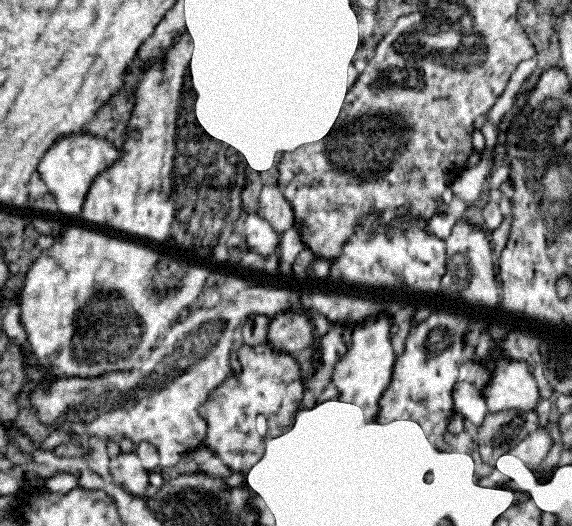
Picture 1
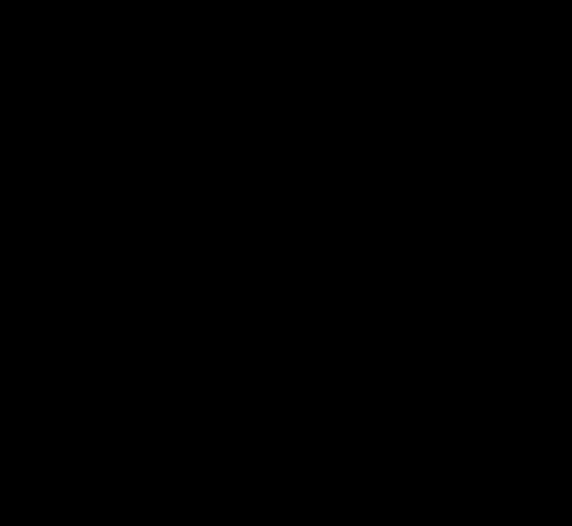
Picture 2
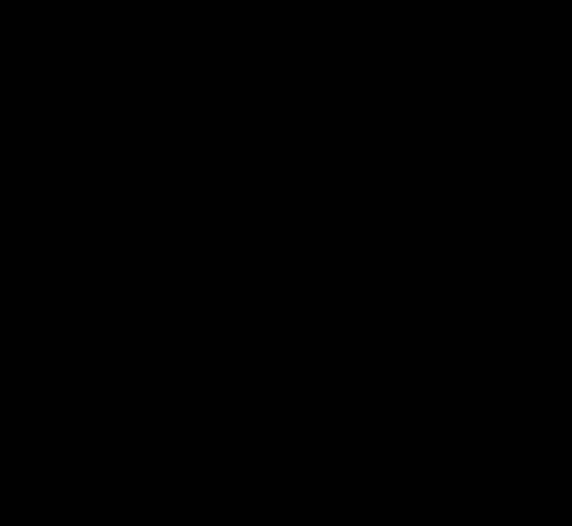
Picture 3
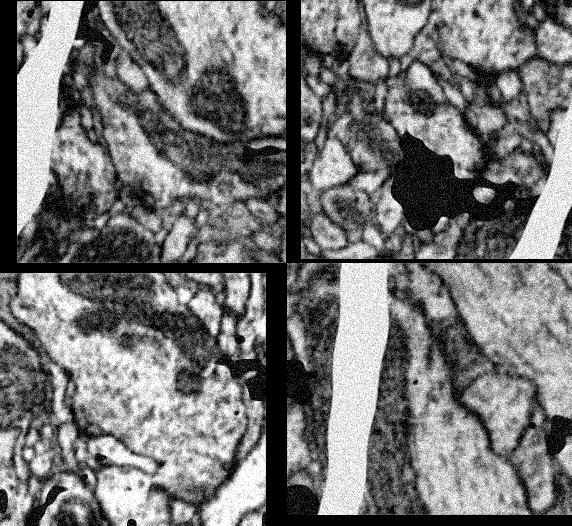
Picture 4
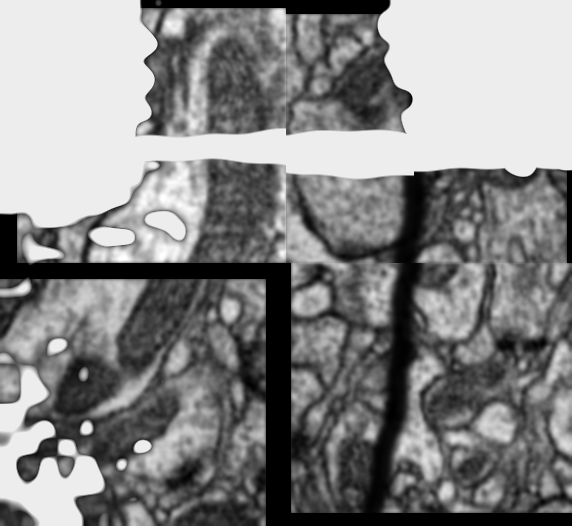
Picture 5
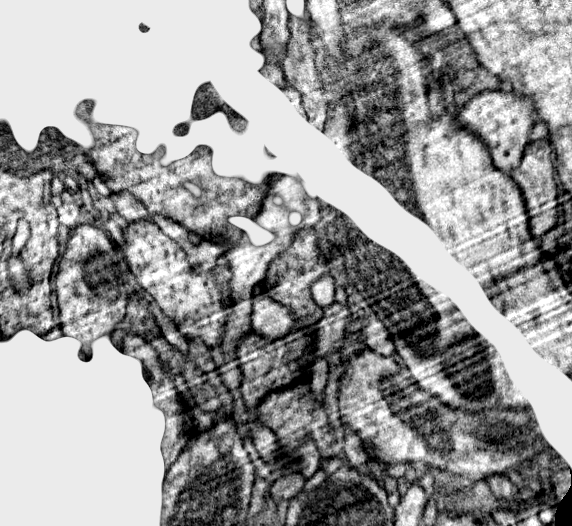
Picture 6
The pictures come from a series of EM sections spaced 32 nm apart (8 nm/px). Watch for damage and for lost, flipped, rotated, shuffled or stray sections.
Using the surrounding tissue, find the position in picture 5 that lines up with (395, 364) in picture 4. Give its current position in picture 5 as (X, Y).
(219, 89)

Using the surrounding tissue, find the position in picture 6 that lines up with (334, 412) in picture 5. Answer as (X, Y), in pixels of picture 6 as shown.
(243, 435)

